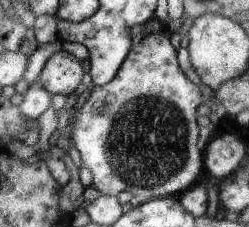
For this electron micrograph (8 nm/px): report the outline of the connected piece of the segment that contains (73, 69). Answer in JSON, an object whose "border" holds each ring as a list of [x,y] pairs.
{"border":[[[59,49],[47,60],[39,77],[46,90],[53,95],[70,96],[84,78],[84,66],[74,54]]]}

